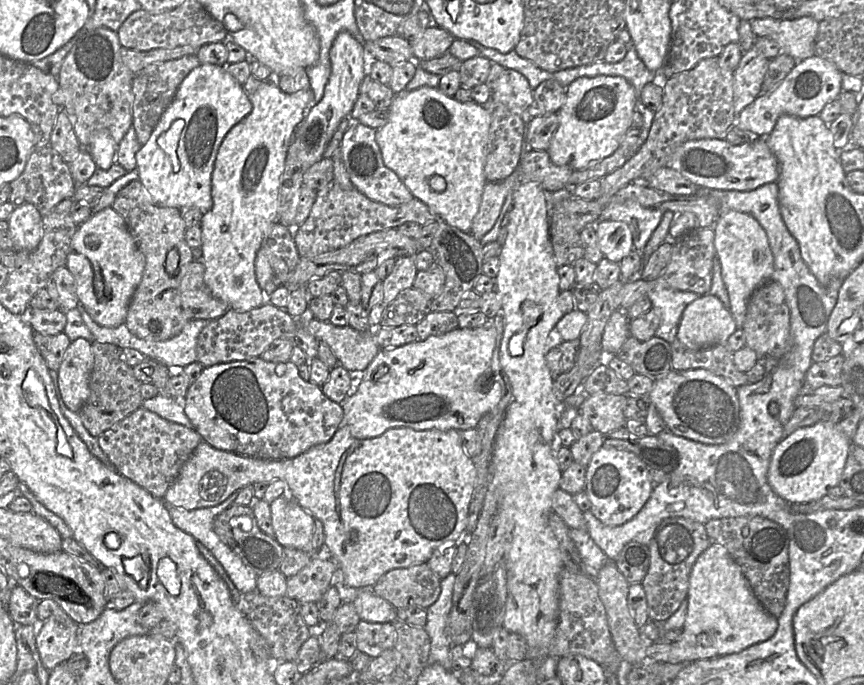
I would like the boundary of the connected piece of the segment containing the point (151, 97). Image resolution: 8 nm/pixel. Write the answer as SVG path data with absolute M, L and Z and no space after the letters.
M185 55L177 59L150 64L134 75L132 127L141 145L144 145L150 138L162 114L173 101L183 79L200 64L196 55Z

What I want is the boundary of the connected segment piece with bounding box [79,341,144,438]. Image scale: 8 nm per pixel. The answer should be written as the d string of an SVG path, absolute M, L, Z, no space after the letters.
M93 341L92 352L94 365L90 375L89 397L79 414L85 428L92 436L97 438L123 418L141 408L144 399L140 393L142 382L134 376L133 368L121 359L122 348L110 343Z

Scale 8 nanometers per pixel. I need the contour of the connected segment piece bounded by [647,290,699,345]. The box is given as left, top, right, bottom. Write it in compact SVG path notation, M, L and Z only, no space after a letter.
M669 290L669 292L650 293L647 296L652 303L652 308L660 318L655 336L664 339L671 345L676 339L684 309L699 295L691 291Z

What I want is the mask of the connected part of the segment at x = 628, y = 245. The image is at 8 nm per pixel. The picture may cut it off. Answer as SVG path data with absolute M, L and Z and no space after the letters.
M600 221L596 224L596 234L599 249L612 262L619 263L634 249L632 232L623 221Z

